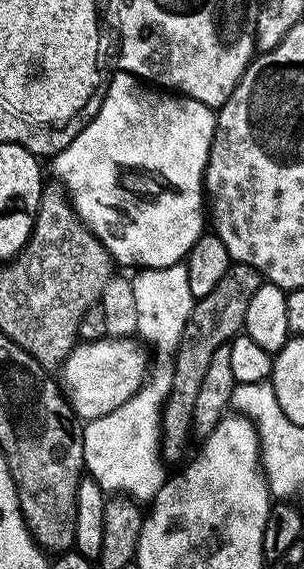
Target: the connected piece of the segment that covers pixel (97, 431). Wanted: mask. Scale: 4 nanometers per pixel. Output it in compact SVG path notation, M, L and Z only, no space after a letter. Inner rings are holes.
M178 262L164 268L152 268L139 270L136 277L131 280L133 294L135 296L137 336L156 355L152 357L147 380L143 382L142 388L134 395L110 411L108 415L100 419L87 422L81 432L82 439L82 461L87 474L94 477L99 486L106 493L125 493L133 500L140 503L152 501L160 491L165 481L168 480L167 466L161 456L161 415L162 408L171 393L172 375L174 374L174 353L181 341L183 329L194 309L195 298L190 293L188 273L185 262Z

